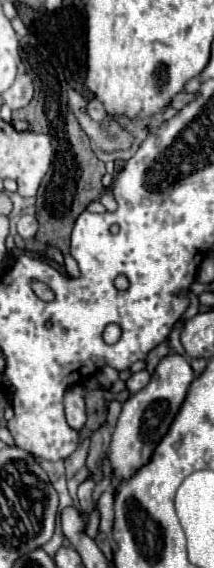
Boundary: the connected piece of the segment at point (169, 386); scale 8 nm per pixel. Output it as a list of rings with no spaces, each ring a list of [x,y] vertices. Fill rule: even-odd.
[[[170,354],[164,360],[160,360],[156,372],[152,374],[150,384],[124,402],[116,430],[112,434],[110,454],[108,454],[112,472],[114,472],[114,478],[118,484],[128,480],[130,476],[134,476],[142,466],[146,466],[150,462],[154,448],[160,444],[160,440],[166,436],[170,424],[174,422],[174,418],[180,410],[180,404],[184,402],[184,398],[188,394],[192,380],[194,380],[194,370],[186,362],[186,358],[178,356],[178,354]]]

